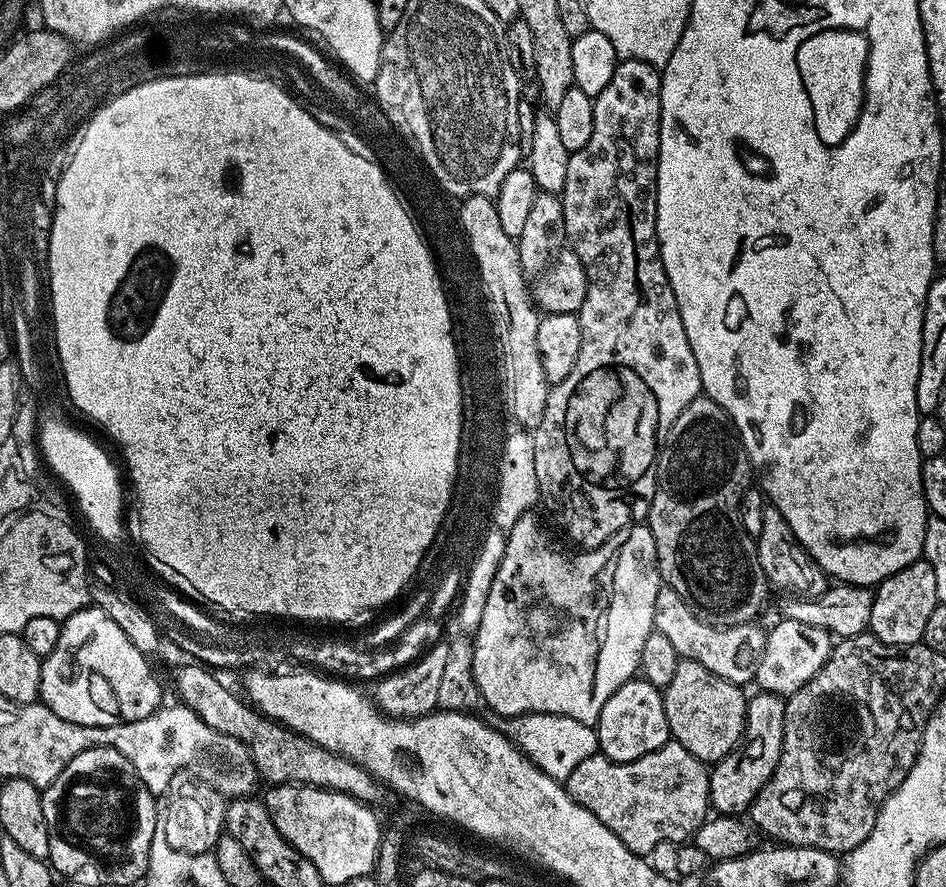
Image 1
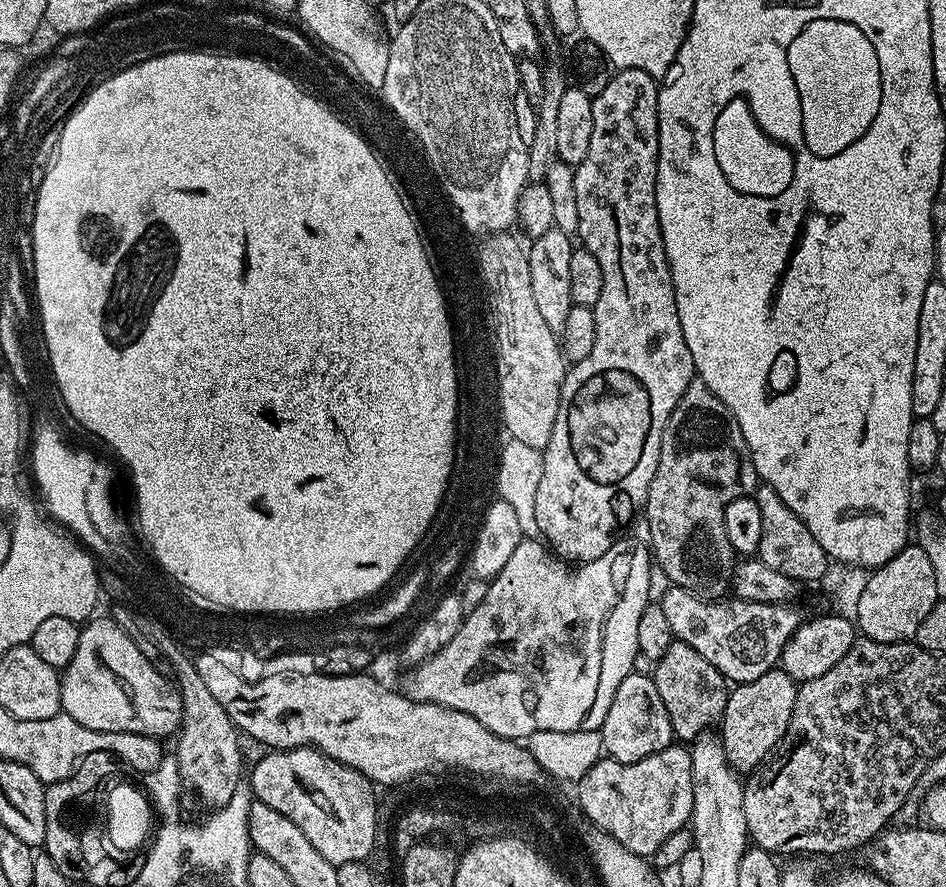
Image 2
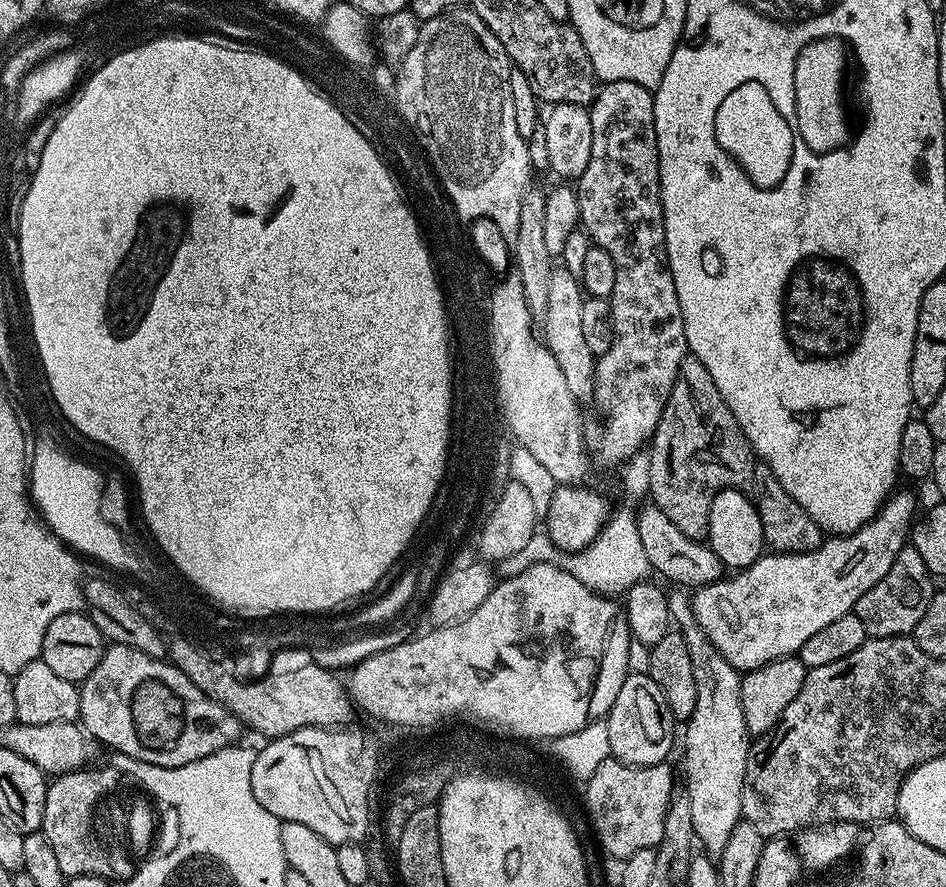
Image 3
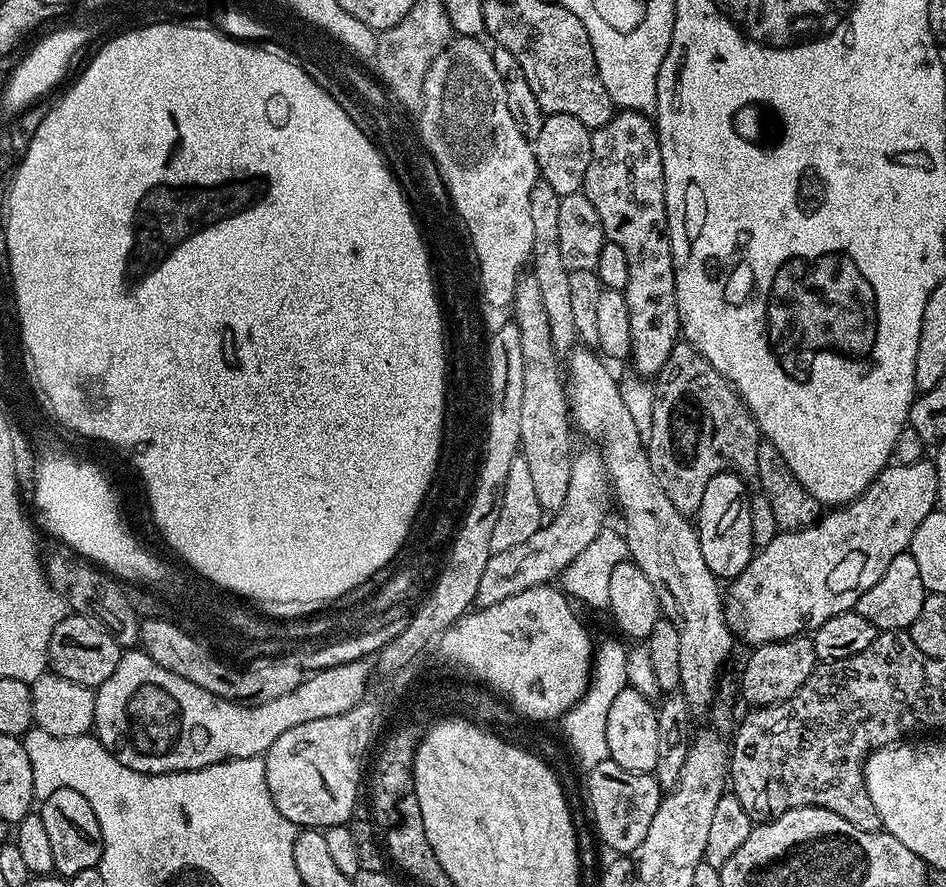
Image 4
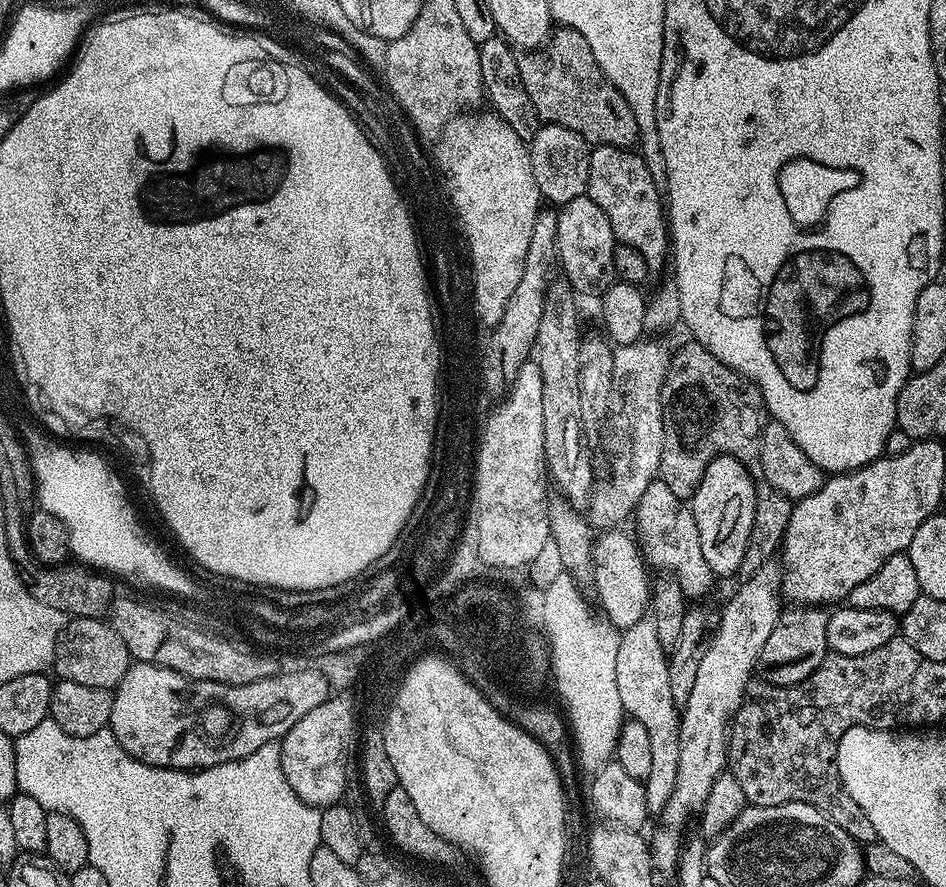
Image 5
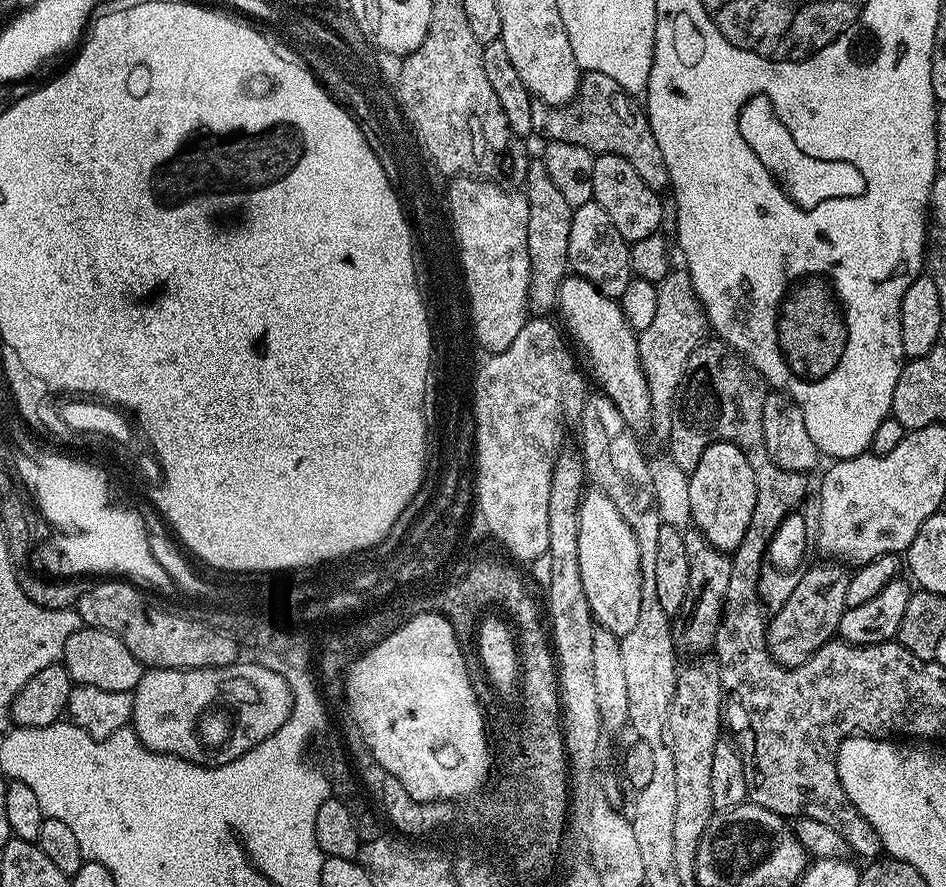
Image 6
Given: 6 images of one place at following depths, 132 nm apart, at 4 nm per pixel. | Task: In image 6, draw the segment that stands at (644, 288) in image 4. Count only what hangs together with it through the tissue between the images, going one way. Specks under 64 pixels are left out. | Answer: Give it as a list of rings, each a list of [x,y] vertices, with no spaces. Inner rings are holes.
[[[618,154],[597,155],[593,162],[593,200],[610,214],[618,234],[628,241],[629,245],[638,242],[638,238],[650,238],[650,234],[661,231],[662,196],[650,190],[646,182],[642,182],[638,170],[626,162],[626,158],[618,158]]]

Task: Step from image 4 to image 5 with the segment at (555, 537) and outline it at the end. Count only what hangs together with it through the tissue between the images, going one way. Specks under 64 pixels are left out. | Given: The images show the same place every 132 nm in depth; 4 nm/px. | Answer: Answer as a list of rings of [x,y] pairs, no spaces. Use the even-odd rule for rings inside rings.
[[[645,338],[633,344],[621,344],[614,351],[614,390],[612,410],[606,428],[616,440],[637,440],[636,444],[616,444],[612,448],[612,477],[608,484],[593,487],[592,499],[586,509],[593,529],[612,530],[633,515],[636,503],[646,486],[660,475],[660,459],[664,445],[664,415],[662,414],[662,386],[673,353],[656,338]]]

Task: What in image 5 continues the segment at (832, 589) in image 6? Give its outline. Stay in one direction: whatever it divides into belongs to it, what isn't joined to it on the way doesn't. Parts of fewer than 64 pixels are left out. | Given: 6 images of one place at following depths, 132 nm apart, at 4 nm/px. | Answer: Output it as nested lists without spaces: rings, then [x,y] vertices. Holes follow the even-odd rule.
[[[792,606],[789,609],[789,612],[788,609],[781,611],[777,625],[762,647],[758,663],[759,675],[778,686],[794,686],[810,678],[810,674],[814,674],[814,670],[818,670],[830,655],[826,638],[829,613],[820,606]]]

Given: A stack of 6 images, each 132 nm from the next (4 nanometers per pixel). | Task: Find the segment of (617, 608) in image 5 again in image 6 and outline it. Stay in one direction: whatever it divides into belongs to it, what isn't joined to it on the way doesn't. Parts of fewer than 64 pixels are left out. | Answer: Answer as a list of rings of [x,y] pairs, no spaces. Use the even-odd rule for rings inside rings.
[[[599,490],[585,491],[580,502],[578,570],[582,570],[582,590],[586,590],[586,602],[590,602],[593,621],[618,637],[630,634],[630,629],[638,622],[638,609],[642,607],[638,541],[634,538],[634,530],[626,526],[626,518],[618,512],[618,506]]]

